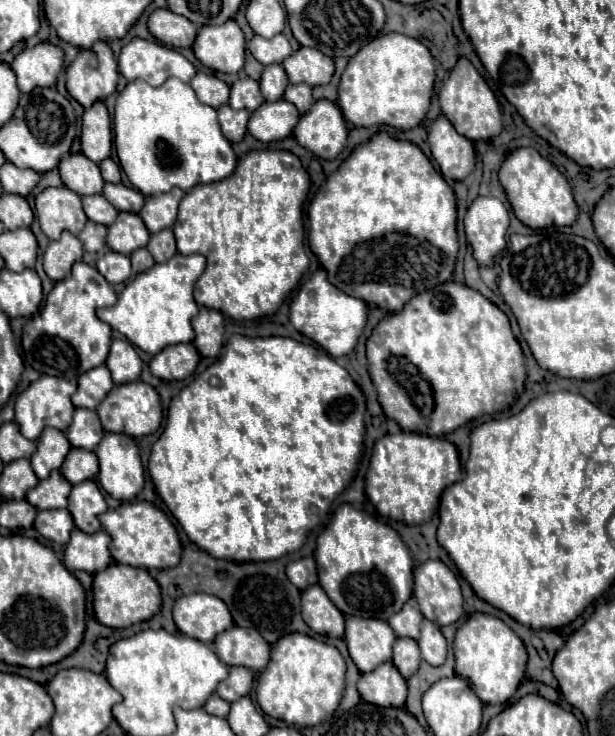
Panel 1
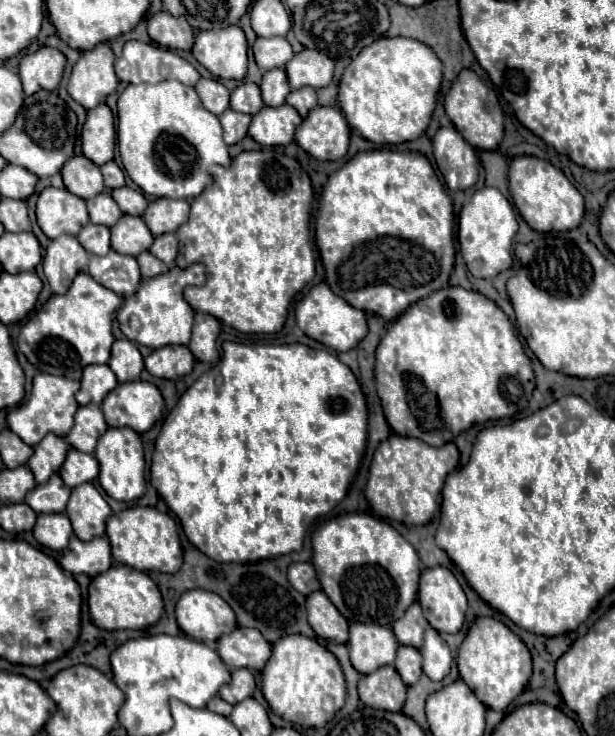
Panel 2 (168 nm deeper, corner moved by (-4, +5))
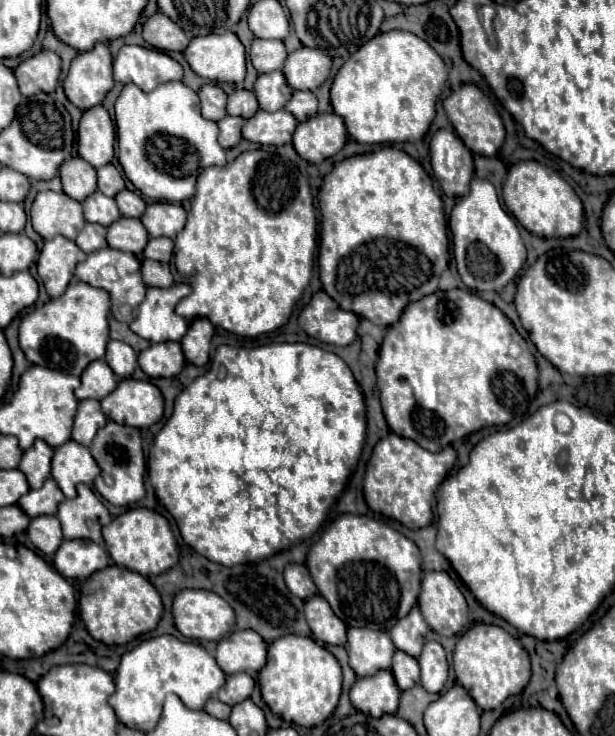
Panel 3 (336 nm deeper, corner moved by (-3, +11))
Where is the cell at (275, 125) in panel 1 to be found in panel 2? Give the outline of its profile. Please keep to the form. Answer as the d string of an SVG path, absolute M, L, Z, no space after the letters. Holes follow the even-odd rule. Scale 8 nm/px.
M287 103L281 107L263 107L249 125L249 135L267 147L287 145L293 141L295 129L301 123L301 115Z

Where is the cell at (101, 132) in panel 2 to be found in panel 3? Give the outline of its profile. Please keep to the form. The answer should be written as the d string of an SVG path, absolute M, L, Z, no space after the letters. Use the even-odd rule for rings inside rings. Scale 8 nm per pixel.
M102 105L84 111L78 127L78 155L100 169L114 159L114 141L116 131L108 111Z

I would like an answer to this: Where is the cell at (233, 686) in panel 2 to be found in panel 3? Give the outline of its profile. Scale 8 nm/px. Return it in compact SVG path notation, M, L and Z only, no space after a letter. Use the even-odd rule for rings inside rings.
M236 673L226 677L226 685L218 691L218 699L226 705L238 705L240 701L248 699L254 689L254 681L248 673Z

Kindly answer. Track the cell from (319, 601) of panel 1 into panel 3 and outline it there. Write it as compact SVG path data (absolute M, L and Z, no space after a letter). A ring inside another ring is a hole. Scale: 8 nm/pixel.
M316 595L304 605L306 621L314 637L326 645L346 645L346 625L332 613L328 601Z

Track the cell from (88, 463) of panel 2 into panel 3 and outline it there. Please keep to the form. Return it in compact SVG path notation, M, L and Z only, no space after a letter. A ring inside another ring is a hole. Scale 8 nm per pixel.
M66 441L62 447L56 449L52 457L52 479L58 483L68 499L76 497L78 483L92 485L98 473L100 467L92 459L88 447L76 441Z

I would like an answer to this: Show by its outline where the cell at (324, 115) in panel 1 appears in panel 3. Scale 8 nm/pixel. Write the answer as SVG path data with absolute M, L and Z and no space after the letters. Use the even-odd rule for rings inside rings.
M322 113L304 123L298 123L294 133L294 149L308 163L322 163L334 157L348 141L342 117L336 113Z

